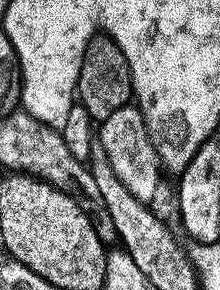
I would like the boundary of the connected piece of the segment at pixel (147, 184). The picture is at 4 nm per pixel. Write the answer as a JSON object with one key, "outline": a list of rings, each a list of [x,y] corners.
{"outline":[[[128,103],[115,110],[111,118],[100,121],[99,146],[104,150],[107,162],[111,162],[111,170],[115,170],[115,178],[119,178],[119,182],[127,186],[128,192],[135,198],[139,198],[139,202],[152,205],[157,191],[161,188],[163,169],[149,137],[141,109]]]}

